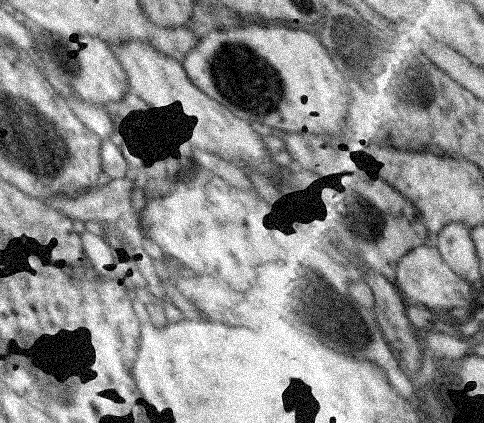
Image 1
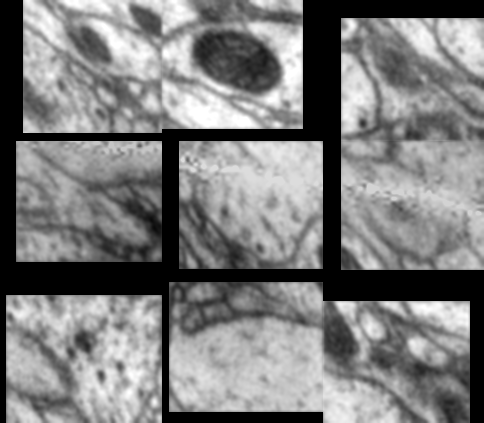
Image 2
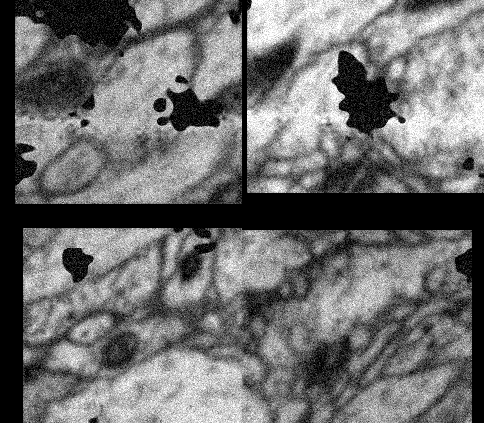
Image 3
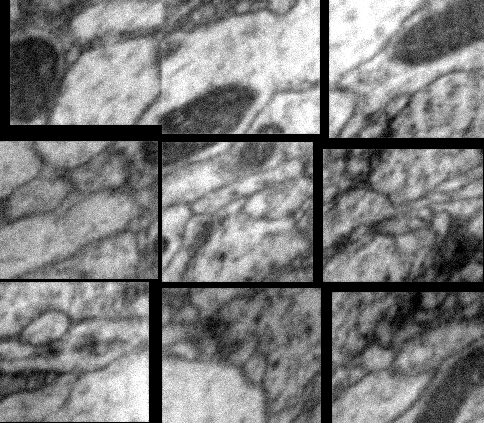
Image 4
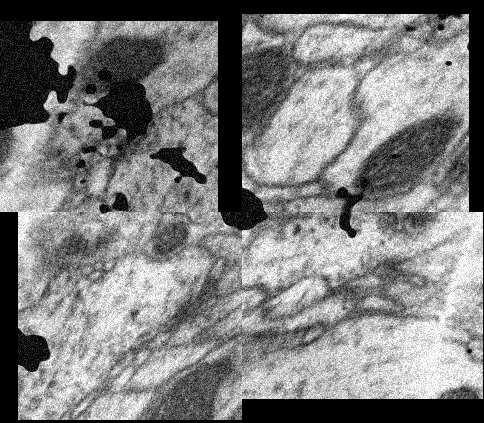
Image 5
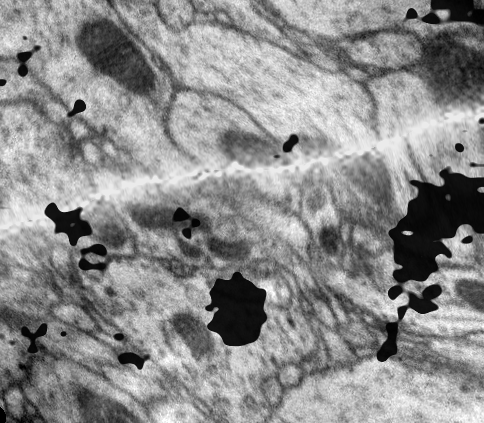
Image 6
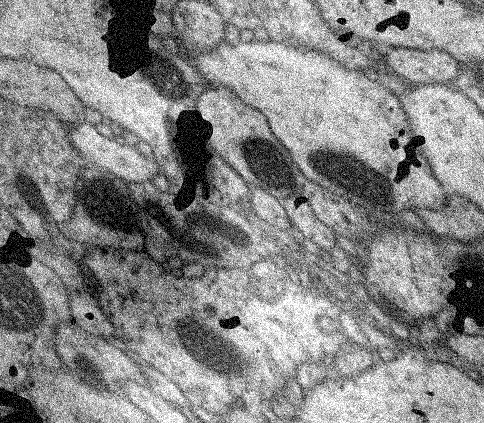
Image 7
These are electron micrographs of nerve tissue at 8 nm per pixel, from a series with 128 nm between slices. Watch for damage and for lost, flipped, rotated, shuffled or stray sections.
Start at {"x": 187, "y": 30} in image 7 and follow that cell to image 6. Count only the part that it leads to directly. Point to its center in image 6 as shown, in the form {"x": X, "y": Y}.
{"x": 176, "y": 7}

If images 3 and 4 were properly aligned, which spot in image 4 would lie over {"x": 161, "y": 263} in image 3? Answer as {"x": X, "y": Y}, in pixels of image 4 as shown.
{"x": 134, "y": 255}

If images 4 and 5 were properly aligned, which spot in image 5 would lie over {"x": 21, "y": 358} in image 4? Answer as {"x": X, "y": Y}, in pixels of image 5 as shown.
{"x": 282, "y": 318}

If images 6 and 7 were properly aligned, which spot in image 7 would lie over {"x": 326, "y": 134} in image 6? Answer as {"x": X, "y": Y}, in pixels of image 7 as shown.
{"x": 317, "y": 133}

